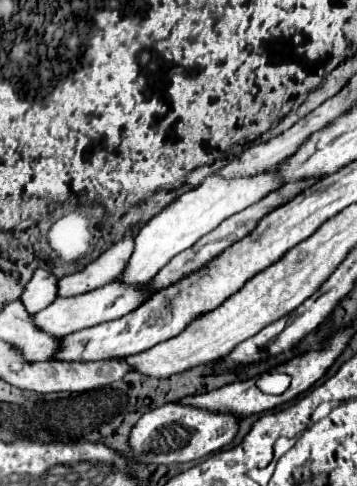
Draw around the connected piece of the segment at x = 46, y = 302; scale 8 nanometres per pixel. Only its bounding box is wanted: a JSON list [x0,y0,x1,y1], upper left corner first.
[21,267,59,313]

